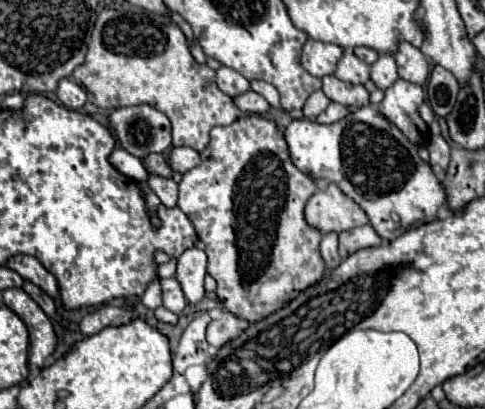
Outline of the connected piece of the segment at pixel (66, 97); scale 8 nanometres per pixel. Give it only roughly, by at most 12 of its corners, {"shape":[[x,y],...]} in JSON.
{"shape":[[69,78],[59,82],[57,100],[69,110],[81,110],[87,94]]}

